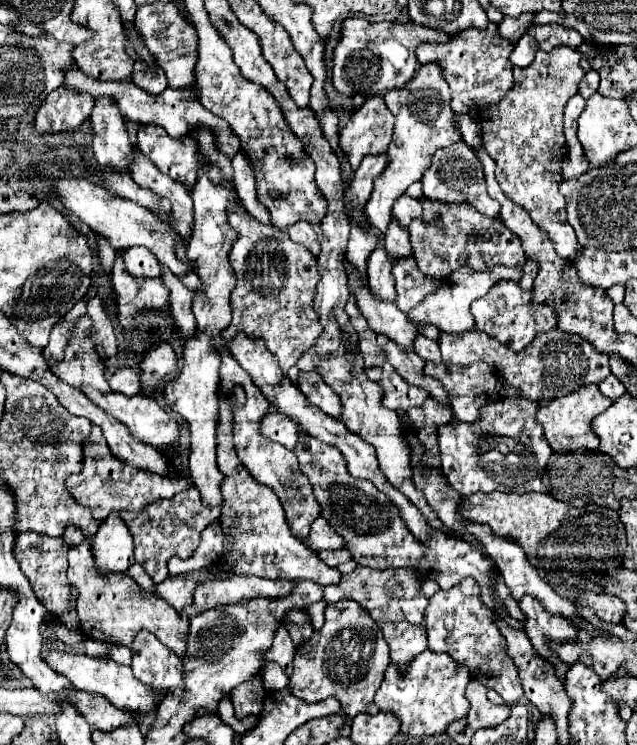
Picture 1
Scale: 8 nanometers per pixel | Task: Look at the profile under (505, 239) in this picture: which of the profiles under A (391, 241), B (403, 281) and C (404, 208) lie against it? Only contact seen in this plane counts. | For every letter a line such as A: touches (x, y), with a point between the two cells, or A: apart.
A: touches (409, 241)
B: touches (421, 269)
C: touches (418, 216)

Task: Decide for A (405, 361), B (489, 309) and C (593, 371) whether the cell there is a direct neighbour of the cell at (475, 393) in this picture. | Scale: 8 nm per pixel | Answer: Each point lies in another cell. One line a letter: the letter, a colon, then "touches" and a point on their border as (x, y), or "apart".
A: touches (438, 382)
B: apart
C: touches (474, 362)

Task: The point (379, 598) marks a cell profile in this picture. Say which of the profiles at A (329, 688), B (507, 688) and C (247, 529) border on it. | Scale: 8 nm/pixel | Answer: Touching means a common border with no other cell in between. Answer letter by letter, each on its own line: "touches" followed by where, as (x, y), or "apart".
A: touches (360, 605)
B: touches (425, 610)
C: touches (335, 583)

